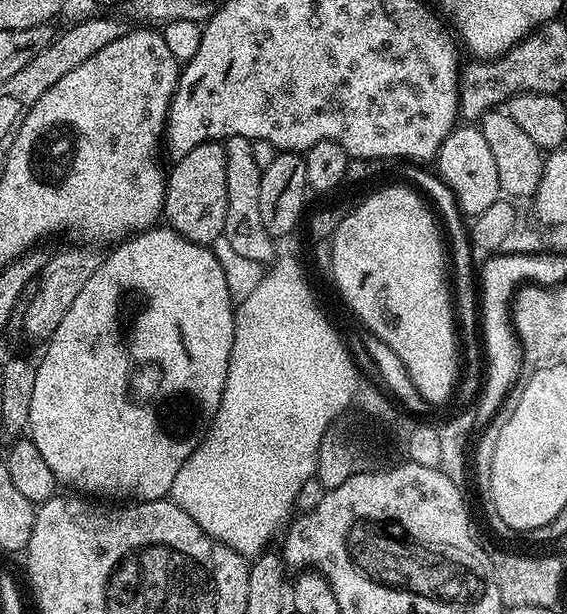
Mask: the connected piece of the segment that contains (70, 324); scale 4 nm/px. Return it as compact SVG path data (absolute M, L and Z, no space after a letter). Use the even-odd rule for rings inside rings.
M151 228L143 230L115 245L109 255L103 257L100 268L92 272L88 284L80 288L80 296L72 300L60 328L45 343L46 351L42 359L36 362L36 388L32 391L32 412L28 438L34 442L44 456L44 461L55 474L57 481L64 487L71 486L71 491L82 496L97 496L102 500L137 500L156 502L170 494L176 480L176 472L184 468L184 460L201 442L216 412L228 380L228 364L232 356L232 336L234 335L235 299L230 298L224 270L210 246L197 246L169 228Z

